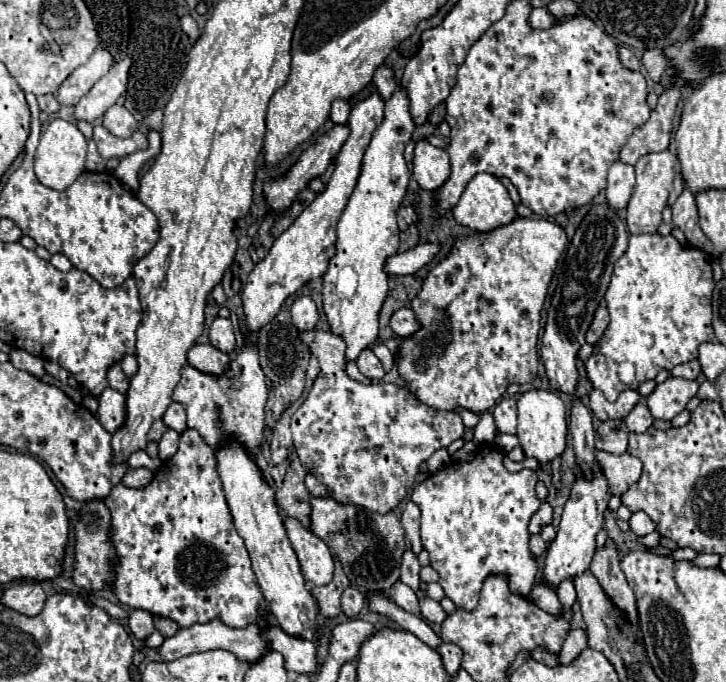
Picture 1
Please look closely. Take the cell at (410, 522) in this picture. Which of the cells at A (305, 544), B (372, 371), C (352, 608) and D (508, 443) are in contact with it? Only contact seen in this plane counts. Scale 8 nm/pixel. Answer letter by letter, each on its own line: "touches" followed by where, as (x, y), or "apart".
A: apart
B: apart
C: apart
D: apart

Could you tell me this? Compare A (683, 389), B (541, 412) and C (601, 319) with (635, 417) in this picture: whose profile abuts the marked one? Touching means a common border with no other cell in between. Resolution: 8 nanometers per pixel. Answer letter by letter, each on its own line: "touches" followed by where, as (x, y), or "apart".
A: touches (649, 409)
B: apart
C: apart

